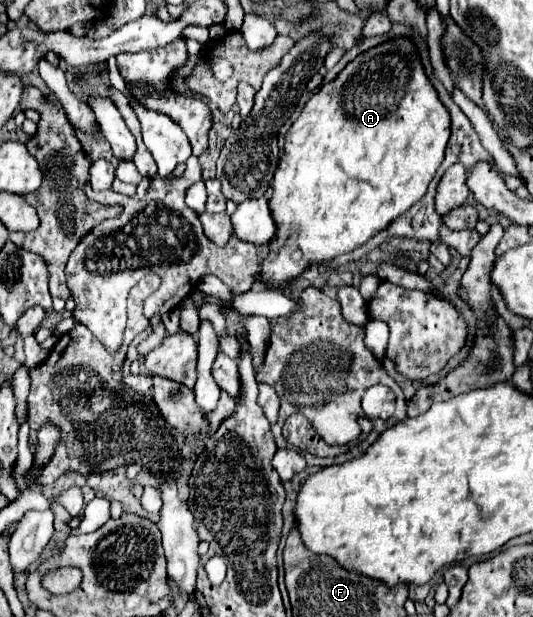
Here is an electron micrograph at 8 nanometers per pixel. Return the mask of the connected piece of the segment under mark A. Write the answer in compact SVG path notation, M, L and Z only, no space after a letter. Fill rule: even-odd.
M407 36L389 38L389 40L377 44L375 48L363 52L361 56L357 56L353 62L349 62L337 74L335 80L323 84L321 90L311 96L311 100L301 110L301 116L293 122L291 130L285 136L285 154L279 162L277 172L275 172L273 196L269 200L271 214L277 222L277 234L275 234L275 240L271 240L267 258L261 264L261 272L265 274L265 278L273 278L279 284L285 280L291 280L291 278L299 276L303 272L303 268L311 262L327 262L339 254L355 250L357 246L365 244L371 236L375 236L379 230L383 230L387 224L391 224L391 220L395 216L401 216L403 212L407 212L407 208L411 208L411 204L419 202L423 198L423 194L427 192L429 182L433 180L439 164L443 162L449 136L451 136L451 116L449 116L447 108L443 106L443 102L439 100L439 94L437 94L435 86L431 84L431 80L429 80L429 76L421 64L419 50L411 38L407 38Z

